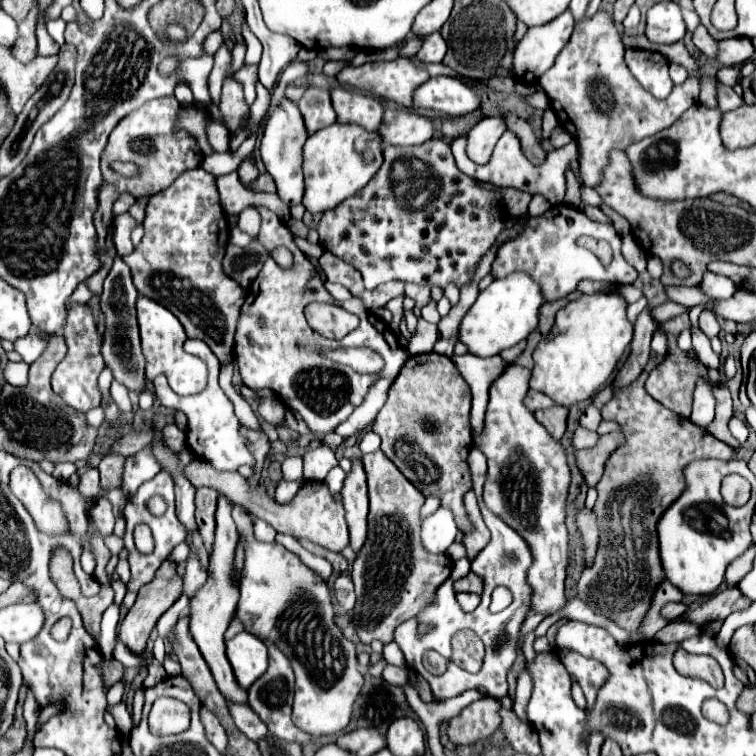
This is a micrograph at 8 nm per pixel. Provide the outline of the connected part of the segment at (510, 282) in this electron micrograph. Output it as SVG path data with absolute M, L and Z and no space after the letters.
M512 273L508 277L492 281L468 309L460 321L458 339L468 347L468 353L478 357L492 357L500 351L526 339L538 325L538 311L544 305L540 285L532 281L526 273Z

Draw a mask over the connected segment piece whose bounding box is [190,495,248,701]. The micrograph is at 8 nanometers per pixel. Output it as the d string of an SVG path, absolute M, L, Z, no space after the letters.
M220 495L216 509L216 541L214 541L214 551L210 555L210 577L204 589L200 589L200 593L196 593L196 597L190 601L190 635L196 641L202 657L206 659L220 693L232 701L246 701L248 695L244 689L240 689L240 685L236 685L236 677L232 677L232 667L228 665L224 653L224 631L228 629L228 623L238 605L238 589L230 581L234 571L232 559L238 543L238 531L230 513L232 513L232 501L226 495Z

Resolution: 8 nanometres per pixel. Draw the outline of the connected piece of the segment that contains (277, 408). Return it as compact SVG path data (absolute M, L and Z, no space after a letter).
M260 399L260 407L258 407L258 413L260 413L260 417L264 417L268 423L272 423L272 425L280 425L280 421L282 421L282 417L284 417L284 405L278 401L278 399Z

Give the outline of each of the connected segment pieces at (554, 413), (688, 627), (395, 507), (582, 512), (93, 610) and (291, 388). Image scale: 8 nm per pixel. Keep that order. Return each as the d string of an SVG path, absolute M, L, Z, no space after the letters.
M554 405L550 409L542 409L542 411L536 411L534 417L540 425L546 427L546 431L556 439L560 441L564 431L566 431L566 415L568 415L568 409L566 407L560 407L560 405Z
M674 621L674 623L668 623L666 627L662 627L654 639L660 643L680 643L690 637L696 637L700 631L702 629L698 625L692 625L686 621Z
M378 449L362 457L368 475L368 537L352 563L356 607L352 623L364 645L374 639L392 641L396 625L414 617L432 601L432 593L450 577L452 561L448 555L432 555L420 543L420 505L424 495L398 471L398 467Z
M586 505L576 509L576 529L584 543L584 567L590 567L594 563L594 557L598 551L600 531L598 531L598 523L596 523L596 513L592 509L586 509Z
M100 585L98 595L76 599L80 615L84 619L84 627L94 639L100 635L100 617L102 617L102 611L111 605L111 596L114 596L113 589L108 585Z
M260 207L260 215L262 215L262 227L260 227L258 239L262 241L262 245L268 251L276 247L290 249L294 255L294 263L292 267L284 269L272 257L264 261L264 267L254 281L258 289L248 299L248 303L242 305L242 313L234 335L234 359L238 363L240 377L246 387L272 389L276 395L280 395L286 407L296 409L304 417L304 421L312 431L330 433L338 423L348 419L348 415L364 401L364 395L368 393L368 387L374 383L376 375L356 373L346 365L338 365L326 359L322 351L338 349L346 345L370 347L384 359L384 367L378 375L392 377L392 379L406 363L406 355L396 335L390 333L388 325L374 315L370 317L370 321L366 321L364 309L362 309L360 327L348 333L344 341L332 341L312 331L304 319L304 307L312 301L334 303L334 297L326 291L320 279L320 273L310 263L310 259L296 247L290 229L280 221L280 217L264 207Z

